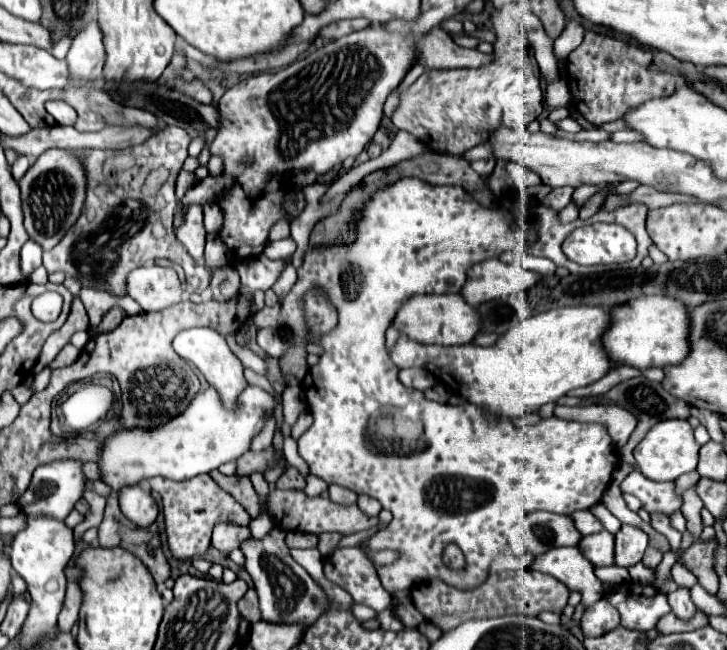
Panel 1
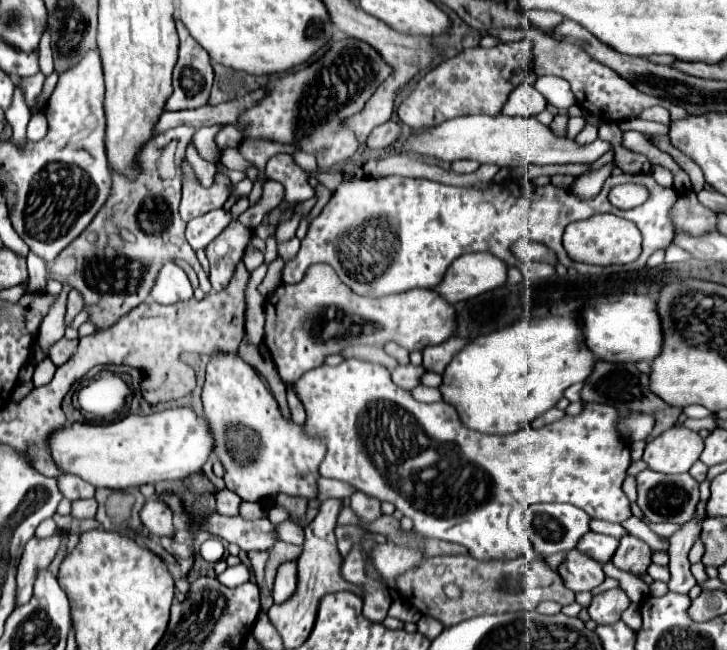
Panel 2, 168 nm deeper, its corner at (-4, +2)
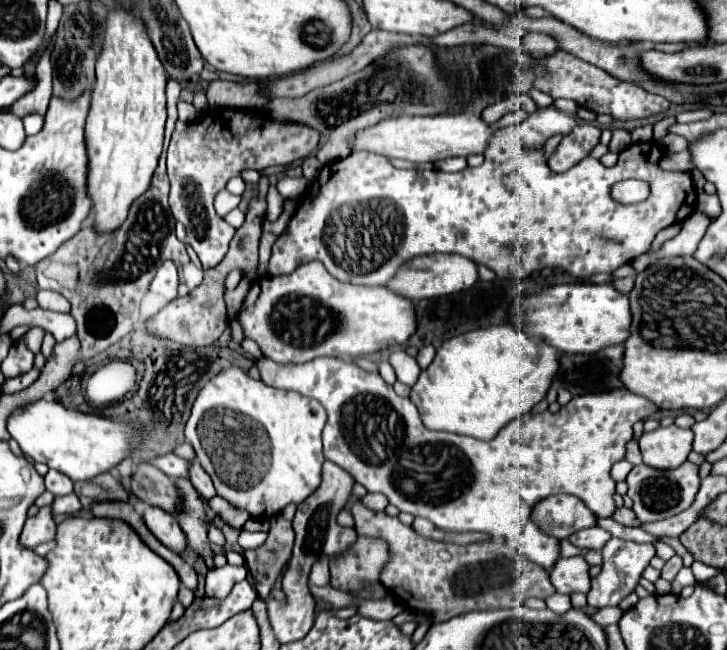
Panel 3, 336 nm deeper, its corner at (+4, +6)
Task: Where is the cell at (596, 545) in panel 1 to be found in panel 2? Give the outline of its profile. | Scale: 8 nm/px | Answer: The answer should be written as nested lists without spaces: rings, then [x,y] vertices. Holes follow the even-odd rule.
[[[585,533],[577,545],[577,549],[585,555],[589,555],[591,559],[599,561],[599,563],[607,563],[611,561],[615,549],[617,549],[619,541],[615,537],[609,537],[609,535],[601,535],[601,533]]]

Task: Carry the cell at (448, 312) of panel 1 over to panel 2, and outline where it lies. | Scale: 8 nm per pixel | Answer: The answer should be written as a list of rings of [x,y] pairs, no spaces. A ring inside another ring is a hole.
[[[311,265],[307,269],[303,281],[295,285],[281,283],[265,301],[265,337],[263,343],[271,353],[271,359],[285,383],[297,381],[309,369],[323,365],[327,355],[341,353],[353,345],[373,345],[385,347],[389,341],[397,343],[407,351],[421,351],[429,345],[439,345],[455,333],[455,309],[439,297],[431,289],[411,289],[405,293],[395,293],[391,297],[359,297],[343,281],[339,281],[337,273],[331,265]]]

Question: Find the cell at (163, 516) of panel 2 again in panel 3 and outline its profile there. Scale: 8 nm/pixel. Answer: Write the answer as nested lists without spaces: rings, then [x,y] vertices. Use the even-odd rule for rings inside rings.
[[[147,507],[143,513],[143,521],[149,527],[149,531],[173,553],[181,553],[183,545],[187,545],[185,533],[181,531],[175,515],[159,509],[159,507]]]

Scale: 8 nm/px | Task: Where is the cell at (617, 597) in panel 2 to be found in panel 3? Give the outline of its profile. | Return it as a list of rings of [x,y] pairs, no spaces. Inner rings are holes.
[[[611,537],[601,553],[603,553],[601,573],[591,581],[591,589],[587,593],[589,607],[593,607],[593,609],[619,605],[625,599],[625,595],[629,595],[637,587],[643,569],[649,565],[651,557],[655,555],[655,547],[651,543],[631,543],[625,539]],[[625,587],[627,587],[627,591],[625,591]]]

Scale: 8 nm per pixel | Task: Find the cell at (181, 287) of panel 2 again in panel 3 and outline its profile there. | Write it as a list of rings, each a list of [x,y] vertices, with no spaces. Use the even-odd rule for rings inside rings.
[[[165,261],[155,279],[151,281],[151,291],[165,297],[167,301],[177,297],[177,287],[179,287],[179,277],[177,277],[177,267],[171,261]]]

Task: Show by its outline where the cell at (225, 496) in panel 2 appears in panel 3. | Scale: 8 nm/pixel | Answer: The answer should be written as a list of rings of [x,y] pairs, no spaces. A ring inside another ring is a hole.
[[[197,459],[191,461],[191,471],[189,471],[189,475],[191,475],[191,483],[193,483],[193,487],[195,487],[195,489],[205,497],[205,499],[215,497],[213,481],[211,481],[211,477],[207,477],[207,473],[199,467]]]

